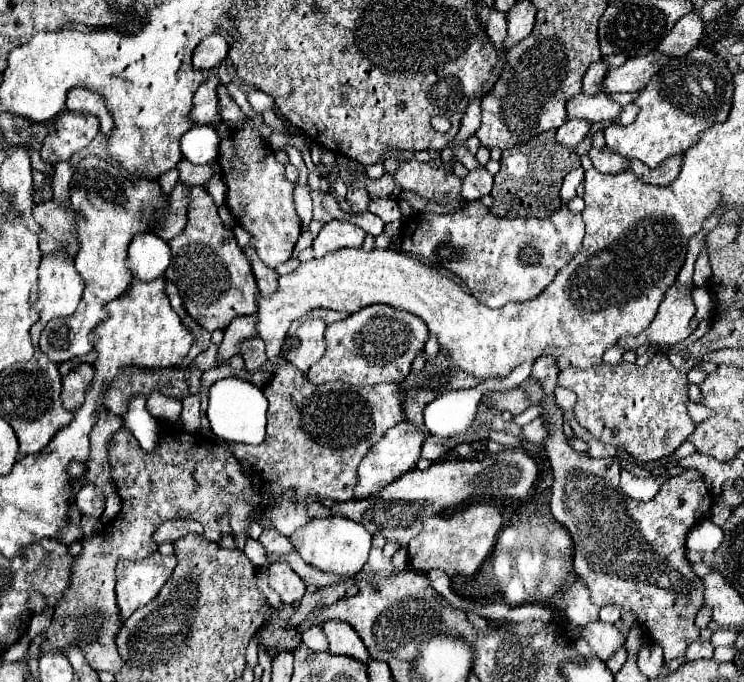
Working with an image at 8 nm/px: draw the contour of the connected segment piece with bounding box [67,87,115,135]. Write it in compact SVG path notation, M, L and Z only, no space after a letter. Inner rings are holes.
M73 87L67 93L67 109L81 111L81 113L95 113L101 121L101 131L105 135L109 135L111 127L115 127L113 117L111 117L109 109L103 103L103 97L99 97L99 93L91 91L87 87Z

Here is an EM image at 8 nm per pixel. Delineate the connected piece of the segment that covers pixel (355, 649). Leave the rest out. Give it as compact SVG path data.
M325 621L321 625L323 633L329 639L329 653L349 655L359 661L367 661L369 653L363 645L363 641L357 637L357 631L345 623L345 621Z

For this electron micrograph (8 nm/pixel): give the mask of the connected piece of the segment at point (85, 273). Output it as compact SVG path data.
M95 155L75 165L75 177L71 181L71 207L77 213L77 237L81 245L75 257L75 267L85 281L85 291L71 317L49 321L41 333L41 351L57 363L85 355L93 349L91 331L103 321L103 317L107 317L105 303L123 295L133 279L125 263L127 245L137 233L149 231L157 213L167 207L167 195L163 195L157 181L129 181L119 167L113 167Z

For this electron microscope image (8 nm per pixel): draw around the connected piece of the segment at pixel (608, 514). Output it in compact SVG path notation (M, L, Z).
M539 357L533 363L531 377L541 383L545 389L543 399L543 415L549 421L551 437L543 443L547 457L551 461L553 469L553 495L551 495L551 513L553 517L567 527L567 531L573 537L575 543L575 573L587 583L587 589L591 593L591 601L599 607L605 605L617 605L623 613L633 613L649 631L651 641L659 643L665 653L665 661L683 657L689 643L699 639L699 629L695 625L695 613L703 605L703 581L693 573L691 563L687 561L687 549L685 549L685 537L687 531L699 521L709 515L709 509L713 505L713 497L709 489L703 483L703 477L695 469L687 469L683 475L669 477L659 493L651 501L635 501L621 493L619 487L619 463L611 459L593 459L589 455L581 455L573 451L563 433L563 413L557 409L555 403L551 403L549 395L557 387L557 363L553 357Z

